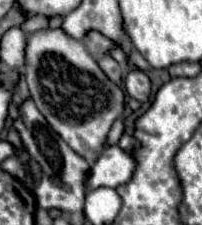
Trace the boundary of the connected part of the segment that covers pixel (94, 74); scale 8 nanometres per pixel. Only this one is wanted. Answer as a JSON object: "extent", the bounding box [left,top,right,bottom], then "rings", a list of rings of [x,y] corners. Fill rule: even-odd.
{"extent":[26,29,124,163],"rings":[[[40,29],[36,33],[28,35],[26,41],[26,83],[30,89],[30,95],[40,109],[40,113],[46,117],[50,127],[88,163],[94,163],[100,149],[104,149],[106,135],[110,131],[110,125],[124,109],[124,93],[122,89],[112,83],[104,71],[98,67],[86,45],[78,39],[72,39],[64,29]]]}

